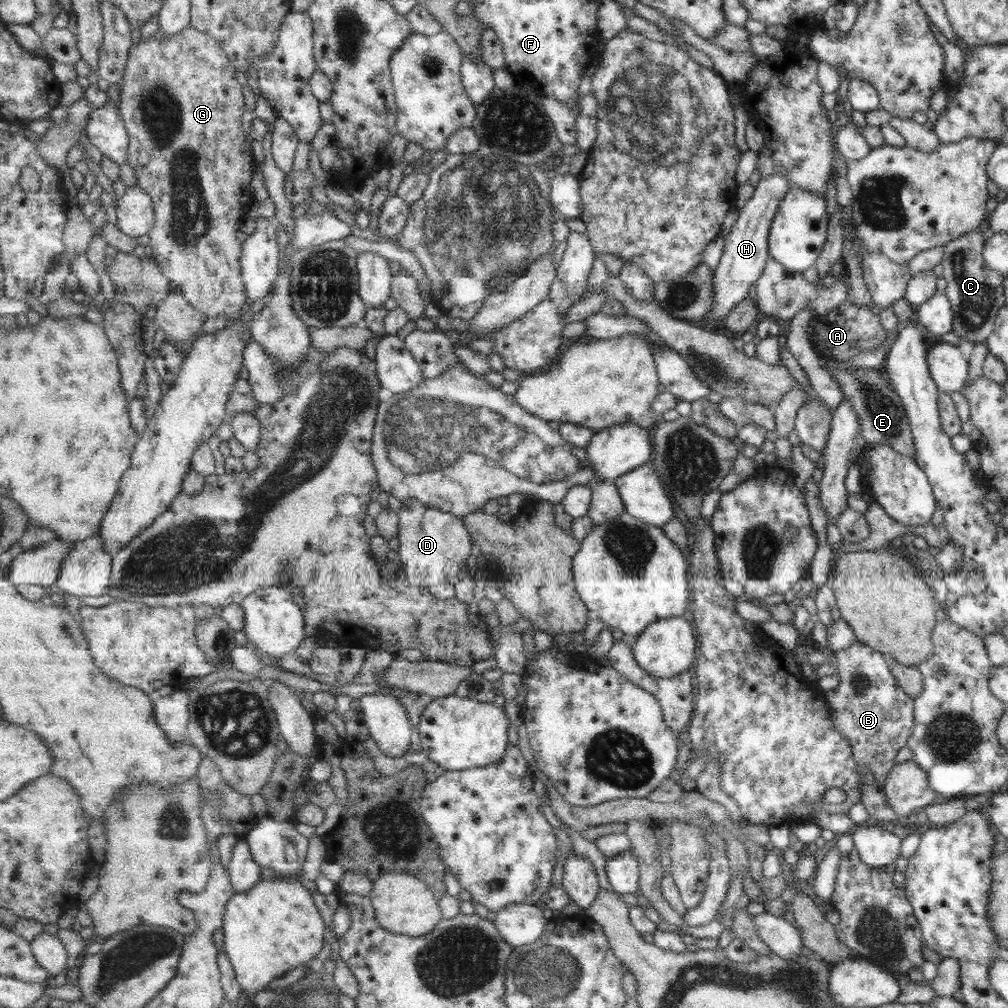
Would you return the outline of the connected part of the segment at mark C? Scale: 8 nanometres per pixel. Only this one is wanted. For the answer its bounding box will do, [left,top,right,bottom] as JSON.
[941,226,1005,344]

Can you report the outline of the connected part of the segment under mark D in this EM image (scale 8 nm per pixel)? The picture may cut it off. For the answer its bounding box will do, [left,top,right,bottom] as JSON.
[398,498,474,587]

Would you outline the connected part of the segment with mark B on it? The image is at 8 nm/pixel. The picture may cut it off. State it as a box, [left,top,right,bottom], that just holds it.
[822,640,913,790]

